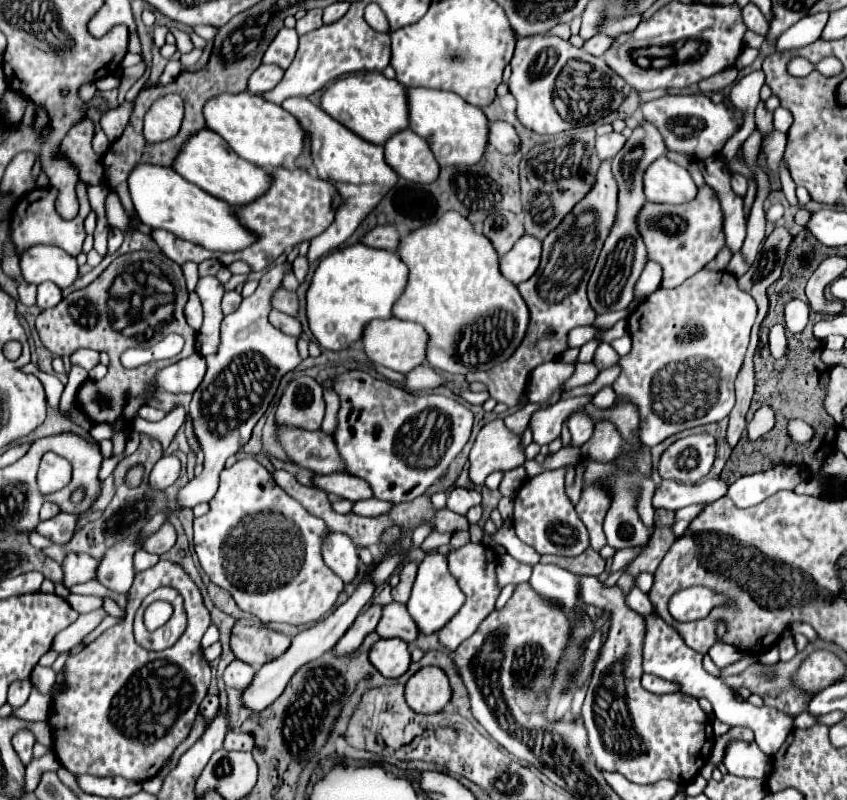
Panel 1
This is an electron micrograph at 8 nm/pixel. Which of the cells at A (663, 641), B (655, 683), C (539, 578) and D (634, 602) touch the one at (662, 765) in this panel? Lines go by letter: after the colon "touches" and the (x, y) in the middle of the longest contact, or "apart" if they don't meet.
A: touches (641, 645)
B: touches (653, 692)
C: touches (582, 600)
D: touches (631, 608)

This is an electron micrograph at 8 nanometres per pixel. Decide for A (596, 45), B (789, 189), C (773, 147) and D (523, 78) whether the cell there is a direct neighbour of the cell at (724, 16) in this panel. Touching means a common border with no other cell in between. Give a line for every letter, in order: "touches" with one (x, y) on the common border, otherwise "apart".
A: touches (609, 48)
B: apart
C: apart
D: touches (617, 74)

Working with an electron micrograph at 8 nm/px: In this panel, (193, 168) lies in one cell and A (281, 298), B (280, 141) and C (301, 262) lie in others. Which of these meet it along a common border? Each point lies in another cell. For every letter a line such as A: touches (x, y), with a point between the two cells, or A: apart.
A: apart
B: touches (236, 152)
C: apart

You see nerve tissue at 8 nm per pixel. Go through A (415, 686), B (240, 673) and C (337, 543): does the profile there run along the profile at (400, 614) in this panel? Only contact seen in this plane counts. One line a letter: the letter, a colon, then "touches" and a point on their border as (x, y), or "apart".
A: apart
B: apart
C: apart

